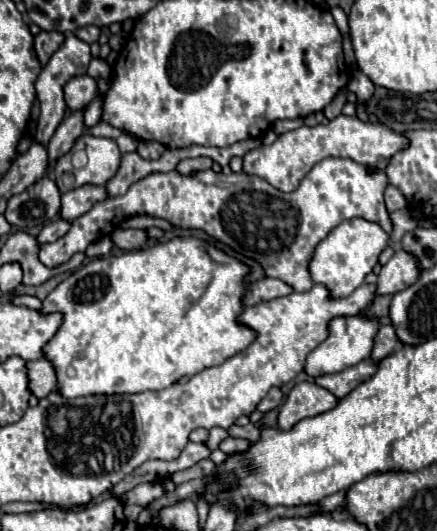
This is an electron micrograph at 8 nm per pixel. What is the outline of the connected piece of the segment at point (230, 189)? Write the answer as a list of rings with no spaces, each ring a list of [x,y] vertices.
[[[336,157],[316,163],[294,193],[276,191],[268,181],[246,173],[224,175],[212,169],[198,171],[194,177],[182,177],[176,171],[156,173],[136,181],[126,195],[108,197],[104,203],[96,203],[88,213],[74,219],[72,229],[64,237],[41,246],[39,259],[46,267],[62,265],[74,253],[86,251],[92,241],[110,235],[128,217],[148,215],[164,219],[174,227],[204,229],[234,251],[256,259],[266,269],[268,277],[282,279],[294,291],[310,291],[314,281],[308,267],[314,249],[344,219],[364,217],[392,231],[382,195],[386,185],[386,173],[372,173],[352,159]]]

